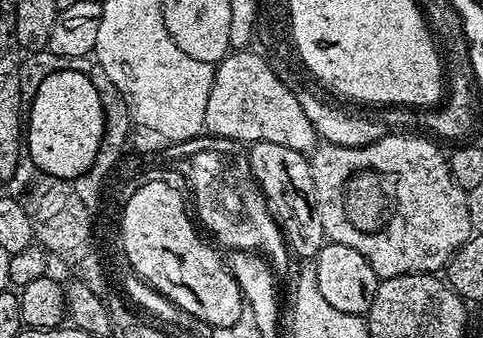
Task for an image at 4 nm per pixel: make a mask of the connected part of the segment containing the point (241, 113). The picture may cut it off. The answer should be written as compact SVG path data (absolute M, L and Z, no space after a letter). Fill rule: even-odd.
M232 50L229 51L228 55L220 61L219 64L215 65L212 74L212 85L210 86L210 94L206 98L206 110L204 111L204 132L207 135L212 136L225 136L223 139L228 142L241 142L245 140L245 145L251 146L258 142L278 142L278 146L290 146L290 150L298 150L305 154L311 153L313 149L317 147L318 137L314 126L310 122L310 118L306 118L306 110L302 110L302 106L298 102L296 92L293 89L288 88L287 85L279 80L278 75L274 72L269 61L265 59L259 51L250 52L251 50Z

